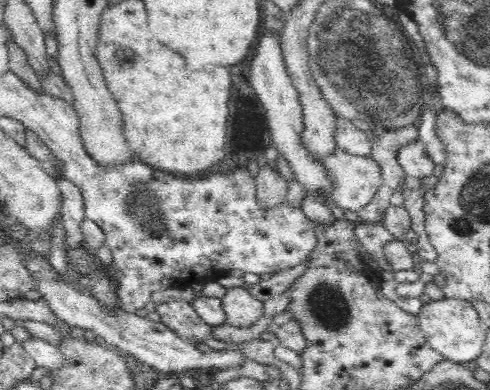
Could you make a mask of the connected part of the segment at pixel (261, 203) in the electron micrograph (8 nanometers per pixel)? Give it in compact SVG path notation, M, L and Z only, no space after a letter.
M268 165L260 167L255 178L258 208L269 210L286 202L286 180L278 171L268 168Z

